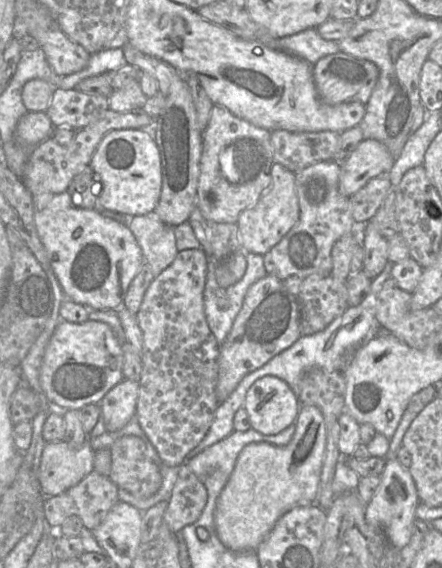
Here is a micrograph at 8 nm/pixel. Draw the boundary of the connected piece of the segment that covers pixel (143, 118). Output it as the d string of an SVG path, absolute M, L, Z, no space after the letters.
M106 110L100 113L95 121L76 131L70 145L61 146L50 137L28 151L27 162L21 179L34 197L41 194L67 192L74 177L89 167L99 143L109 132L120 129L147 130L154 121L155 118L142 110L126 113Z

